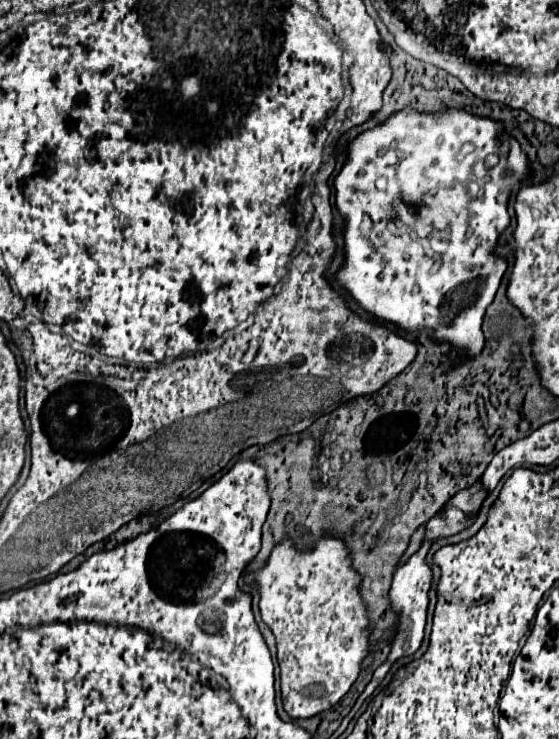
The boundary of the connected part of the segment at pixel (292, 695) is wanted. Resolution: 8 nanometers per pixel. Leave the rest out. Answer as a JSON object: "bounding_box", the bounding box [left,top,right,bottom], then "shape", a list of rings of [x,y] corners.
{"bounding_box":[245,539,369,719],"shape":[[[325,539],[311,553],[299,553],[291,549],[291,545],[287,549],[287,545],[289,543],[279,543],[279,547],[273,549],[267,565],[257,573],[247,575],[245,581],[259,583],[261,619],[265,621],[265,625],[269,625],[277,639],[283,707],[289,717],[307,719],[335,705],[355,683],[361,669],[361,659],[367,655],[369,619],[365,615],[365,605],[361,603],[357,593],[359,575],[351,569],[351,559],[347,557],[341,541]]]}

